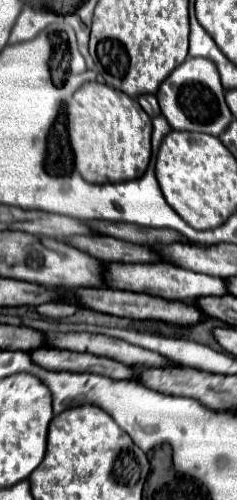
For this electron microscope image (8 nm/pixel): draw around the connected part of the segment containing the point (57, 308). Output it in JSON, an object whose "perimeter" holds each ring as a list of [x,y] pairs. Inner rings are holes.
{"perimeter":[[[43,303],[37,307],[37,311],[51,319],[65,319],[65,317],[73,315],[77,309],[71,305],[65,305],[65,303]]]}

